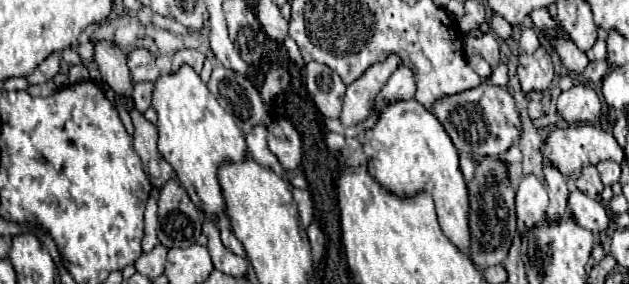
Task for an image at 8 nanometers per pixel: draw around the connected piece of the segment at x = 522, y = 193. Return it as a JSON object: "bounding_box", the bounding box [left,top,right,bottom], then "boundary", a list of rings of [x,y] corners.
{"bounding_box":[516,174,548,228],"boundary":[[[526,174],[516,190],[516,214],[528,228],[542,222],[548,208],[548,192],[542,180],[534,174]]]}

